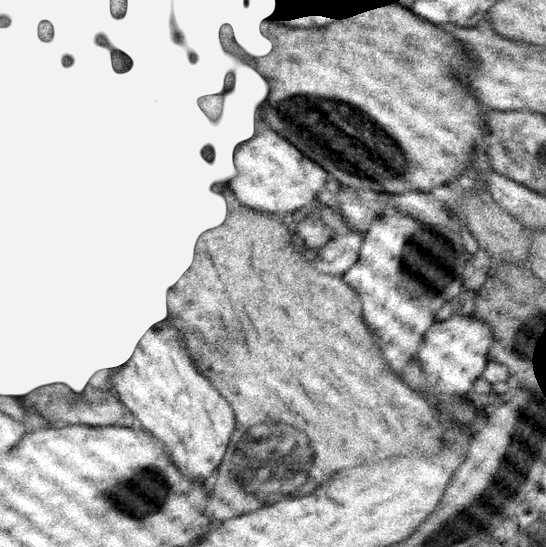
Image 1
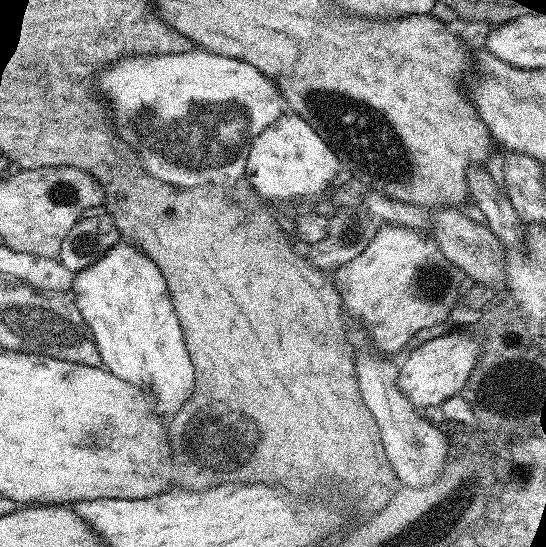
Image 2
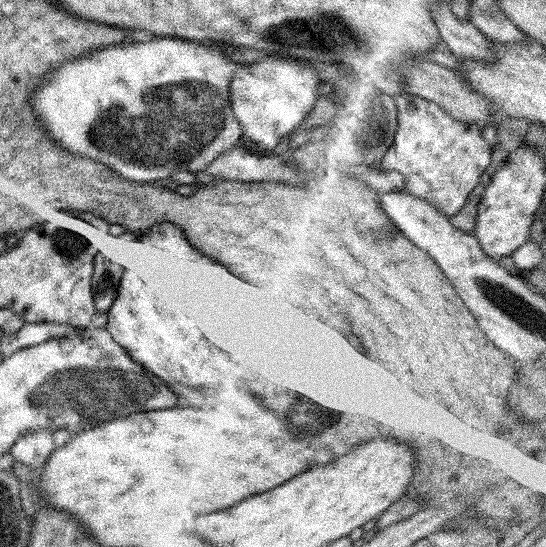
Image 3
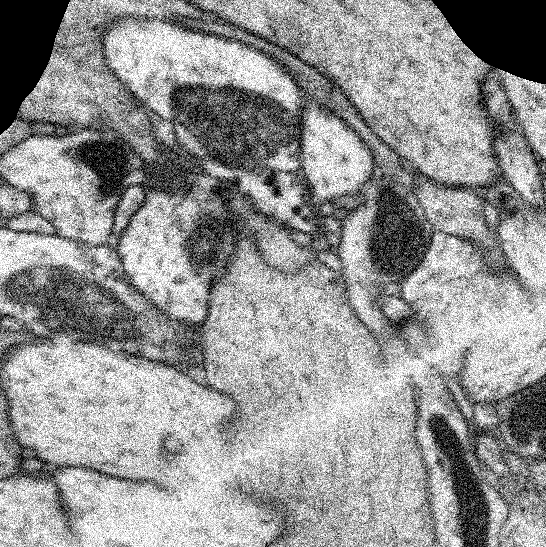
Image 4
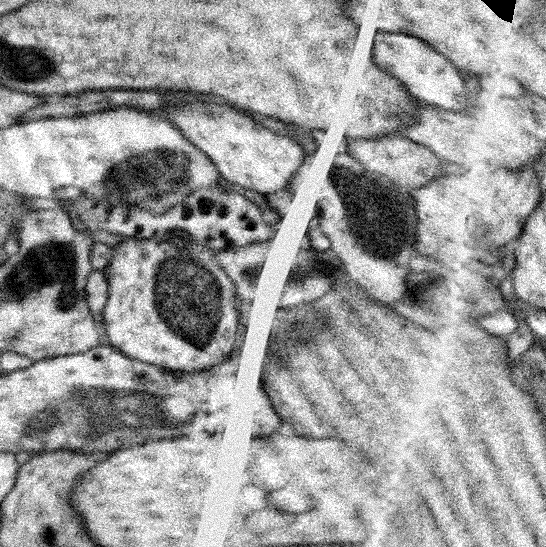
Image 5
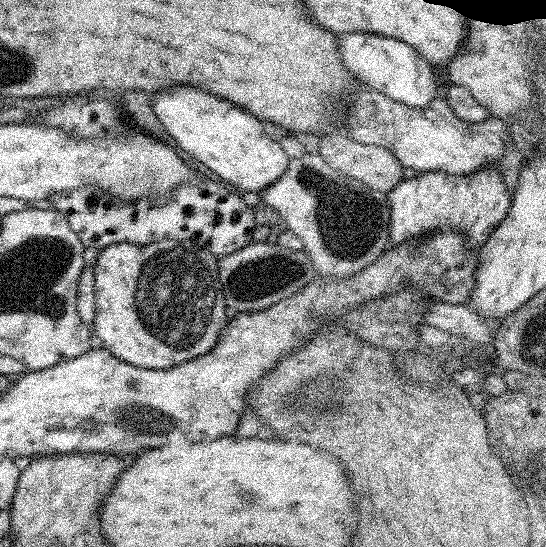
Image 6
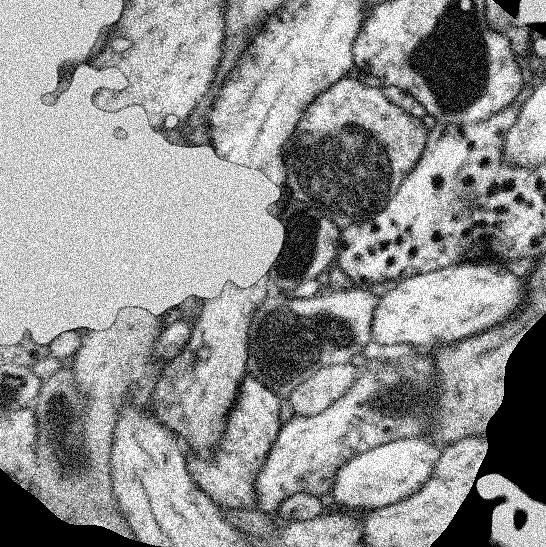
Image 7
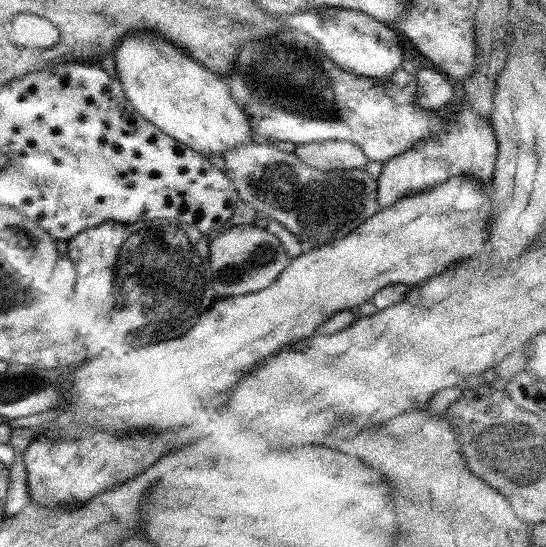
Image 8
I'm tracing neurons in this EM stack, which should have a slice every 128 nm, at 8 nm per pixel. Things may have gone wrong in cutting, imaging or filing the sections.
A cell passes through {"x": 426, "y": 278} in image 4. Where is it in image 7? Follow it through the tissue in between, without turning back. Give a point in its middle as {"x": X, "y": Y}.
{"x": 227, "y": 478}

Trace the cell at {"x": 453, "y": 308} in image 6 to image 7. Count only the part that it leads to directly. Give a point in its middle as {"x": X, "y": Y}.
{"x": 173, "y": 339}

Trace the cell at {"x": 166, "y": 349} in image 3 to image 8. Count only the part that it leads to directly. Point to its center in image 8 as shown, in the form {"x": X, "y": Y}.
{"x": 144, "y": 283}

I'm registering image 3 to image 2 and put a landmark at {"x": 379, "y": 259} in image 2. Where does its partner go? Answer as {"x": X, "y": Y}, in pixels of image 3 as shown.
{"x": 407, "y": 141}

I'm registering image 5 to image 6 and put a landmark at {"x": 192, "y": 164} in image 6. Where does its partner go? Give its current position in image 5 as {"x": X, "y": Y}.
{"x": 189, "y": 155}

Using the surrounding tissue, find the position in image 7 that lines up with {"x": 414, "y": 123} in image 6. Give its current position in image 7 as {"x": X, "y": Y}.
{"x": 315, "y": 459}

